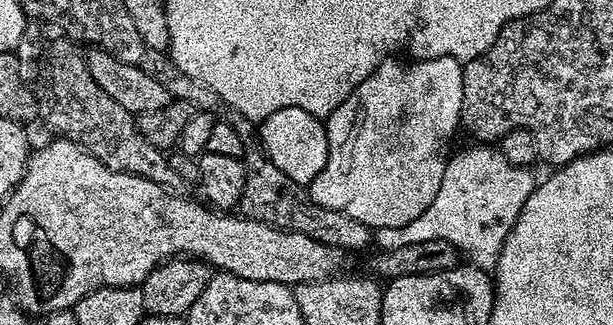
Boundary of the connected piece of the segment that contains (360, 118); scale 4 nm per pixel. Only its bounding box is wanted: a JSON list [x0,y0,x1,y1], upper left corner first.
[308,57,463,229]

